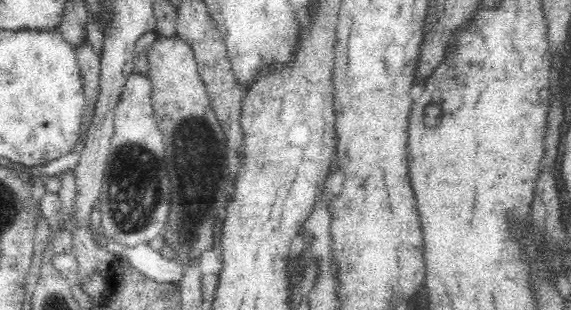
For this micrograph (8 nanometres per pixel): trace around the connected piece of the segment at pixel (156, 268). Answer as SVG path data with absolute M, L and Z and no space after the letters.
M97 233L93 234L96 242L104 246L110 255L124 254L124 257L129 259L132 267L135 267L139 273L142 273L142 276L152 279L153 282L178 285L185 273L176 260L165 258L159 250L154 250L147 243L127 248L106 239L102 233L99 233L100 236L96 236Z

